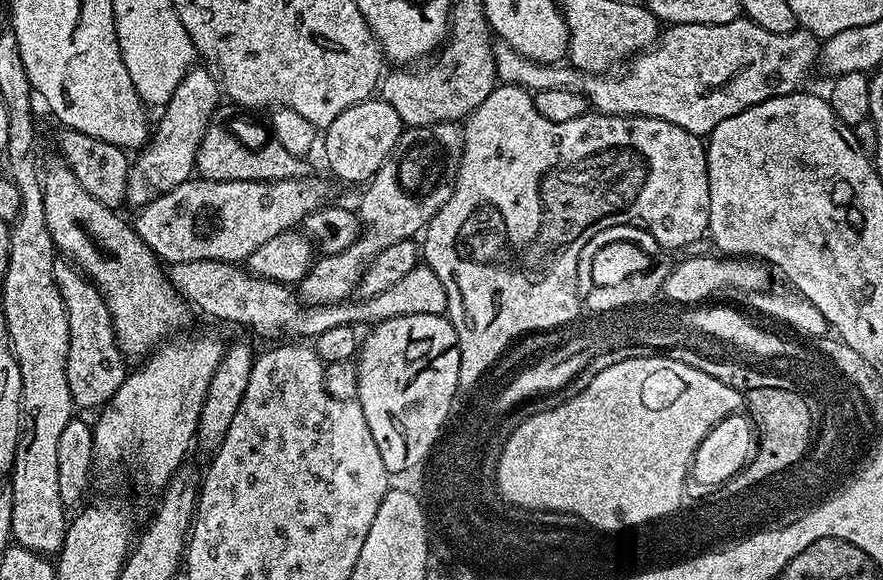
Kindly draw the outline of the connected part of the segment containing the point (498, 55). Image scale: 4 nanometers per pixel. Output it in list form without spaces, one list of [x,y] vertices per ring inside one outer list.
[[[741,18],[725,24],[674,24],[665,27],[652,47],[645,48],[640,55],[632,57],[625,76],[585,75],[563,63],[539,64],[518,54],[518,50],[503,42],[494,47],[494,62],[499,83],[516,84],[533,93],[547,88],[572,88],[587,96],[589,105],[597,112],[605,112],[611,116],[662,118],[662,122],[674,122],[674,126],[682,126],[682,130],[704,138],[714,130],[714,126],[718,126],[718,122],[734,118],[734,114],[758,102],[766,102],[775,96],[785,96],[797,91],[803,85],[800,83],[811,74],[812,67],[817,67],[821,47],[821,41],[813,32],[797,30],[790,34],[770,34],[770,30],[762,30],[762,26],[754,21]]]

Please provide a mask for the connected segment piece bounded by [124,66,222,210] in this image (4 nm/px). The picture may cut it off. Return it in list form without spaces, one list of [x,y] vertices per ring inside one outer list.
[[[193,66],[186,74],[186,78],[182,78],[182,82],[178,84],[178,90],[174,90],[170,102],[163,105],[161,112],[164,113],[161,114],[160,121],[157,124],[155,121],[154,131],[151,133],[146,147],[137,155],[141,156],[137,160],[135,157],[131,161],[124,199],[129,205],[133,204],[133,209],[139,210],[145,204],[154,202],[154,198],[174,190],[174,186],[182,186],[182,182],[193,179],[194,173],[197,171],[198,146],[202,142],[206,130],[213,123],[212,115],[215,114],[216,107],[219,106],[220,100],[222,101],[222,85],[219,79],[207,67],[204,68]]]

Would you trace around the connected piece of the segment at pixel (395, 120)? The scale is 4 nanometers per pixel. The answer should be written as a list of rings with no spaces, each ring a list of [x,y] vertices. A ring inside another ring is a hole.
[[[369,98],[342,110],[334,122],[322,132],[324,160],[328,168],[340,180],[348,184],[360,184],[371,180],[380,169],[382,162],[394,150],[398,138],[403,134],[406,125],[398,118],[394,106],[379,98]]]

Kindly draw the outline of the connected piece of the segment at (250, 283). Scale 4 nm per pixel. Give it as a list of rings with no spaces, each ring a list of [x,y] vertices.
[[[199,260],[198,262],[178,262],[167,269],[168,279],[171,280],[177,292],[188,301],[193,309],[201,308],[208,316],[216,320],[229,320],[232,324],[242,324],[253,328],[260,336],[272,340],[268,342],[280,342],[285,338],[315,338],[331,330],[336,326],[360,325],[371,326],[381,324],[395,316],[409,316],[410,314],[434,314],[442,316],[447,313],[446,286],[438,279],[438,274],[430,270],[428,265],[421,262],[416,265],[410,274],[405,274],[401,280],[390,290],[382,290],[382,294],[374,294],[374,298],[366,298],[351,304],[351,299],[344,299],[330,304],[310,304],[302,306],[297,293],[289,285],[282,284],[278,280],[265,280],[259,276],[252,275],[247,267],[239,263],[227,264],[221,260]]]

